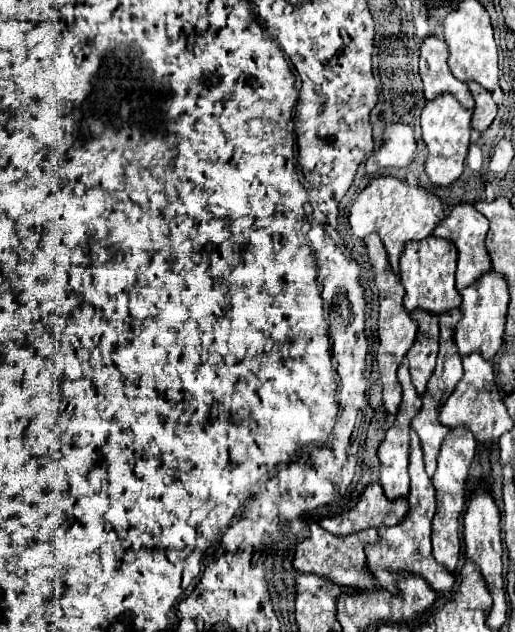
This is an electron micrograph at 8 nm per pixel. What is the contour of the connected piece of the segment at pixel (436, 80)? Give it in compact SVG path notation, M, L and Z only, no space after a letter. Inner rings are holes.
M429 36L421 44L419 72L425 84L425 98L433 100L437 94L453 94L465 108L473 108L473 96L465 82L457 80L447 66L447 44L439 36Z

